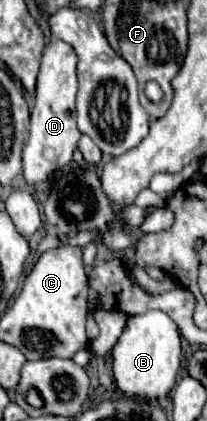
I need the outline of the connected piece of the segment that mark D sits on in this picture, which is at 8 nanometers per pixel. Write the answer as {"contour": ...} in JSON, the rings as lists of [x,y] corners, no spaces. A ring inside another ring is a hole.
{"contour":[[[52,39],[42,53],[42,65],[38,73],[36,103],[30,115],[30,139],[22,151],[24,159],[24,177],[30,185],[38,189],[44,187],[48,175],[58,169],[64,169],[72,161],[74,147],[78,145],[80,131],[76,127],[76,95],[78,79],[76,66],[78,57],[66,41]]]}

